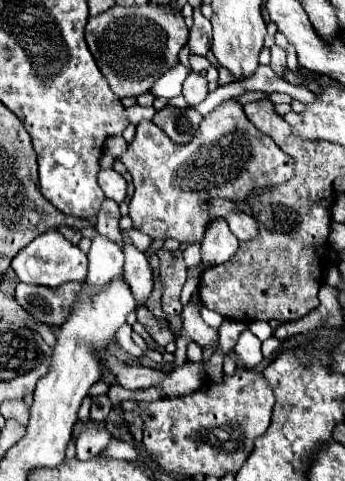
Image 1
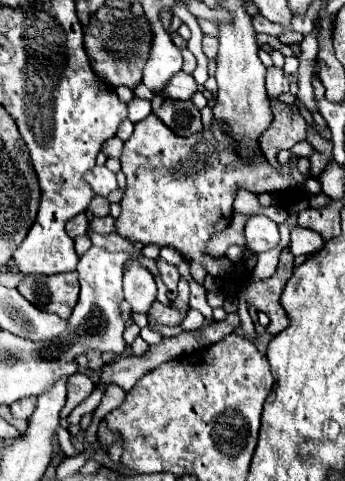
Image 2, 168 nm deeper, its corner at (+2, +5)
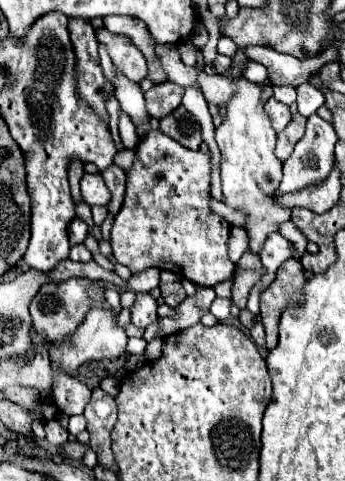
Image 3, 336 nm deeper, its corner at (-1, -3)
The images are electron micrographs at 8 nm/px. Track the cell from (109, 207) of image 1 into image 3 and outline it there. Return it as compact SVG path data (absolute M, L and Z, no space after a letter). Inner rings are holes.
M71 158L69 162L69 184L71 184L71 194L75 202L81 202L81 194L79 194L79 180L83 176L83 162L77 158Z

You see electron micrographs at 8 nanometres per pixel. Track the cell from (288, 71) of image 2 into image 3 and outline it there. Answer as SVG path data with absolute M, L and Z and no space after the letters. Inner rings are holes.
M273 86L273 96L277 101L286 105L291 105L296 102L296 90L290 86Z

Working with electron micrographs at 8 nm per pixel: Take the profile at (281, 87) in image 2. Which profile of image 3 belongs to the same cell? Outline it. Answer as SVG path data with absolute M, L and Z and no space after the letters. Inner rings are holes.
M269 98L269 100L267 100L267 104L265 104L265 114L271 118L271 126L273 126L273 130L275 130L275 132L285 130L285 126L287 126L287 124L289 124L289 120L291 120L289 108L287 108L285 104L281 104L281 102L277 102L277 100L273 100L273 98Z

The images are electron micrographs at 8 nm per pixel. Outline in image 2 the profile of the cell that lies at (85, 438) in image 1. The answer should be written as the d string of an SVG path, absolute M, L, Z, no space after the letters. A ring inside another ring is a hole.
M60 428L60 434L58 434L58 440L60 447L66 456L71 457L77 454L76 450L74 449L70 441L70 433L68 430Z

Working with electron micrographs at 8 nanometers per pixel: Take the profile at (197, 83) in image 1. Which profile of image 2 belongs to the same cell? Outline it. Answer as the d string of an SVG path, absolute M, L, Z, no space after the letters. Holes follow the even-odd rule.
M178 72L170 82L168 88L164 88L164 96L176 98L176 100L190 100L198 92L198 84L192 74Z

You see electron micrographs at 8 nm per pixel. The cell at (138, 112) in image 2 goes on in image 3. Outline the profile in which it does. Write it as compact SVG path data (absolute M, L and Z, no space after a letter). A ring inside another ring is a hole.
M113 66L113 72L115 72L115 98L119 100L121 108L131 116L133 122L141 122L147 116L147 110L145 110L145 104L143 104L143 92L139 88L139 84L127 80L115 66Z

